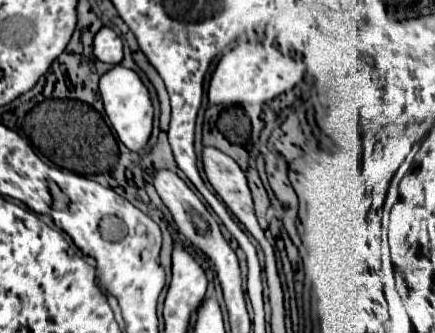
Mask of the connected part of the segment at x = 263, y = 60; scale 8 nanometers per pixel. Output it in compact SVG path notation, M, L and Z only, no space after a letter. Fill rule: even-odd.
M242 42L224 54L212 74L208 98L210 104L254 104L254 102L268 102L278 94L292 90L304 76L304 64L284 56L274 44L264 46L260 42Z

